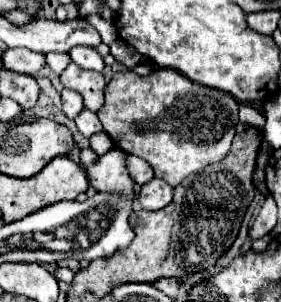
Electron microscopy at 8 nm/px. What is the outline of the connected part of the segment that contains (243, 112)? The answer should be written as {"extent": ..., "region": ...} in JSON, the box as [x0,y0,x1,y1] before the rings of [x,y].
{"extent":[240,103,264,127],"region":[[[240,103],[240,121],[244,123],[252,123],[254,127],[262,127],[264,125],[264,117],[252,107],[252,105],[246,105],[246,103]]]}

